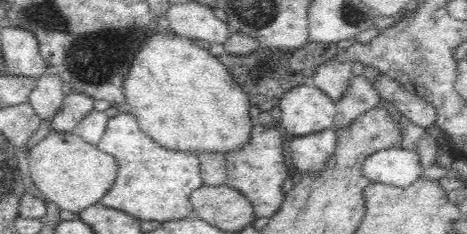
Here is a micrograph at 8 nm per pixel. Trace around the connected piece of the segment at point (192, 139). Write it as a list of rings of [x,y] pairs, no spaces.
[[[157,28],[149,32],[130,63],[123,91],[126,103],[131,107],[130,112],[136,117],[141,130],[171,151],[185,151],[195,156],[217,153],[227,157],[249,141],[253,123],[246,92],[234,82],[232,74],[217,56],[213,56],[207,48],[197,46],[187,36],[175,32],[166,35]]]

